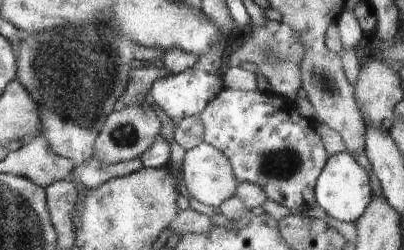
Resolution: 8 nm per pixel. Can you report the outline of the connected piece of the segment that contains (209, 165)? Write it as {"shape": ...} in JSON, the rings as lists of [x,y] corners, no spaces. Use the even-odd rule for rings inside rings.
{"shape":[[[201,143],[185,152],[182,168],[178,176],[185,180],[187,191],[194,199],[205,205],[211,205],[216,209],[224,201],[236,194],[237,186],[239,185],[227,156],[207,143]]]}

